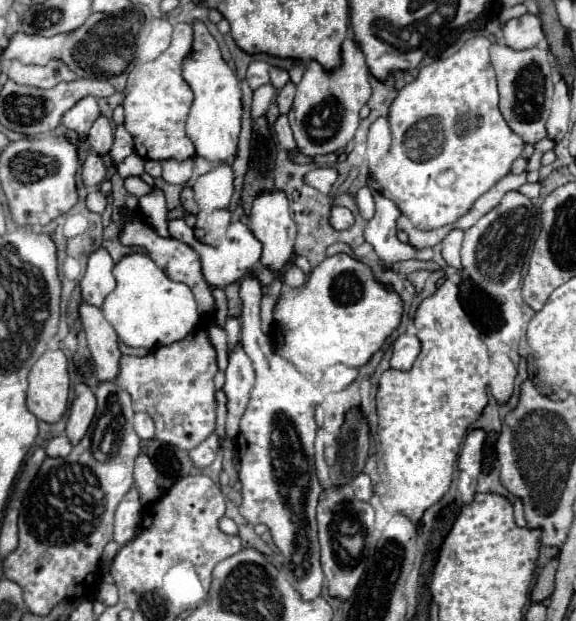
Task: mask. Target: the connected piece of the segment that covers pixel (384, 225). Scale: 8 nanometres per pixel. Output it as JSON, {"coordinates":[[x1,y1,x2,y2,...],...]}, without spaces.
{"coordinates":[[375,193,375,205,377,205,377,213,367,223,363,237,375,249,383,269,393,269,393,265,397,261,407,261,407,259,429,261,433,257,431,247,415,249,413,245,401,243,397,239,395,221,399,217,399,209,395,207,395,203,391,199,387,199,381,193]]}

